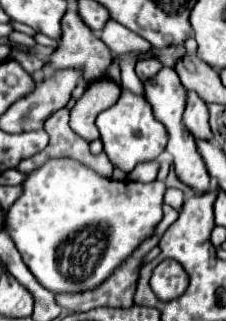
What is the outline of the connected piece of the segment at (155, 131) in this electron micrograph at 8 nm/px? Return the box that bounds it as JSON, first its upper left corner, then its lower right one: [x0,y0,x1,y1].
[97,89,167,173]

